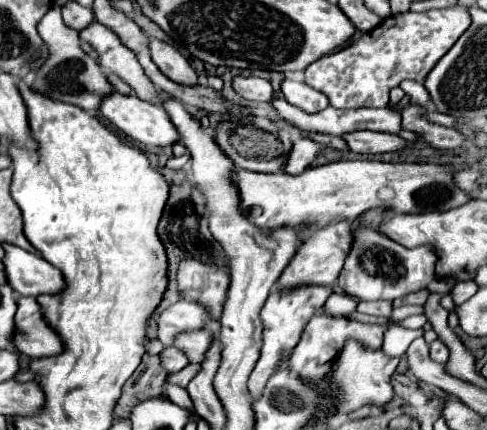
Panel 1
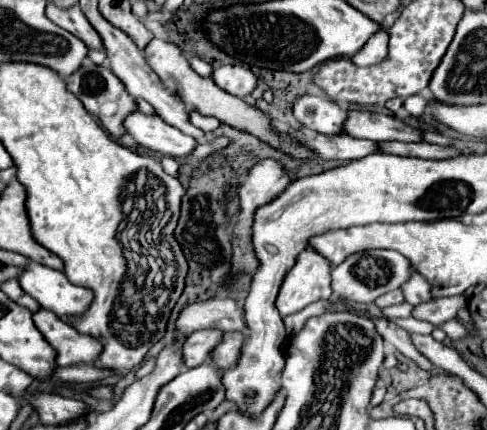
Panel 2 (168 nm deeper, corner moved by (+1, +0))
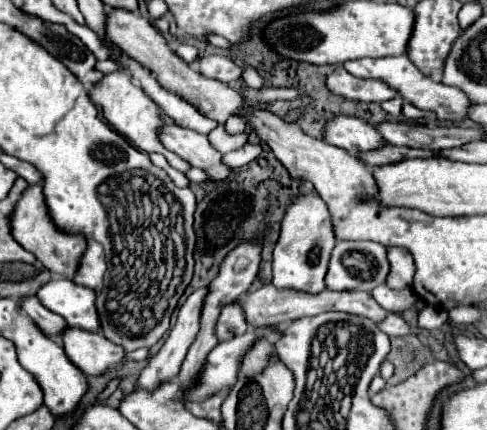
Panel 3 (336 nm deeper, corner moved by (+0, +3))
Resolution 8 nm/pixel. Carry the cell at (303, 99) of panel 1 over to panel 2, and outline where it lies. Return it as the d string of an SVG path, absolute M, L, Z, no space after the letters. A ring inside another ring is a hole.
M305 94L295 100L293 114L305 128L311 128L319 134L325 134L325 136L345 134L343 124L345 124L347 110L343 110L335 102L327 102L319 96Z

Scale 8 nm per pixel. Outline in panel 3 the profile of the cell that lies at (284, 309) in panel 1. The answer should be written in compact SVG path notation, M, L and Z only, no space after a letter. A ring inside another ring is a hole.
M314 195L296 197L294 203L286 209L282 219L280 239L274 249L274 287L276 289L294 289L304 293L320 293L326 289L324 277L328 271L330 253L336 245L336 237L330 225L330 213L326 203Z

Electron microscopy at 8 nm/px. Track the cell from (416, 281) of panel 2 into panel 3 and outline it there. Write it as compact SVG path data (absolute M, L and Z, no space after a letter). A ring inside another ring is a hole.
M388 249L388 261L390 261L390 277L386 279L386 285L390 289L410 289L414 283L416 265L406 253L406 249Z

